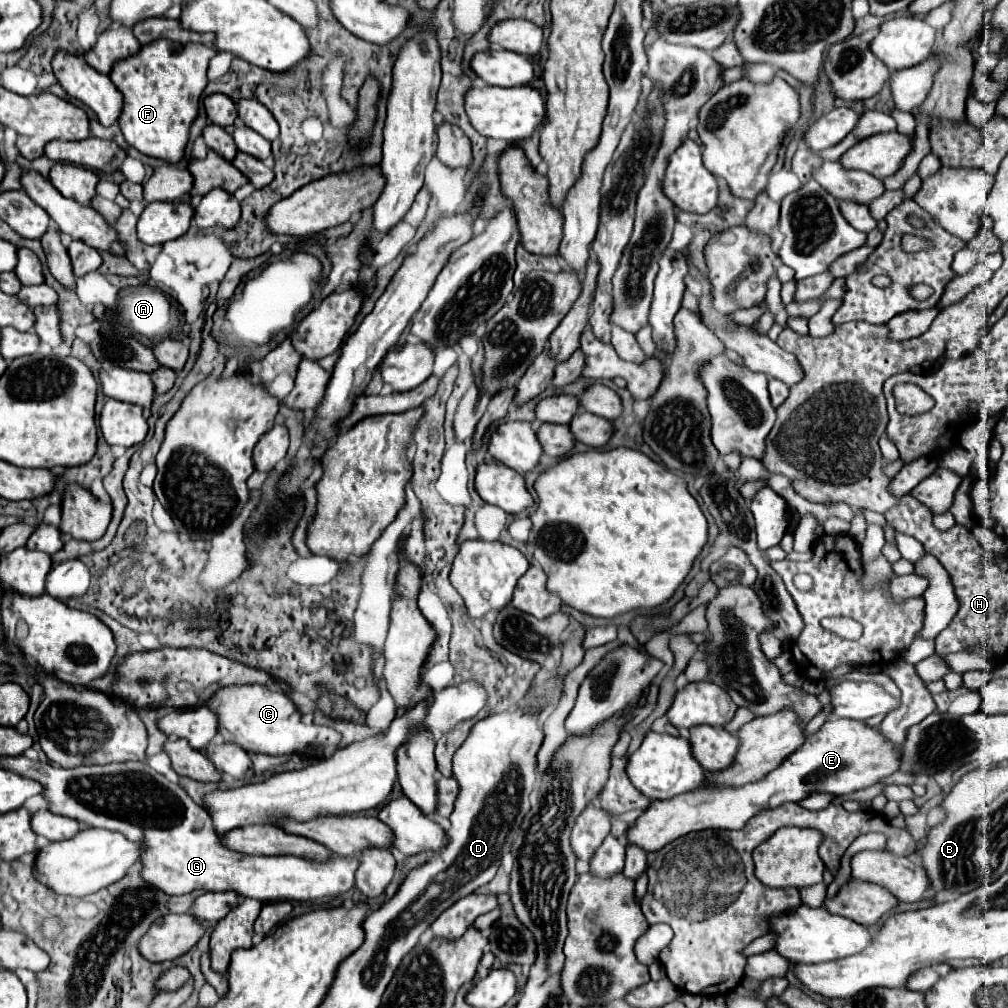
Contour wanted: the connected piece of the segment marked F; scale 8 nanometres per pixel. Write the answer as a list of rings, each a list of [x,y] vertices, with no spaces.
[[[157,39],[139,49],[139,53],[115,61],[111,67],[111,81],[123,93],[123,109],[119,127],[125,141],[137,151],[177,163],[189,139],[189,127],[197,117],[201,93],[207,85],[207,65],[217,51],[209,45],[175,43]]]

